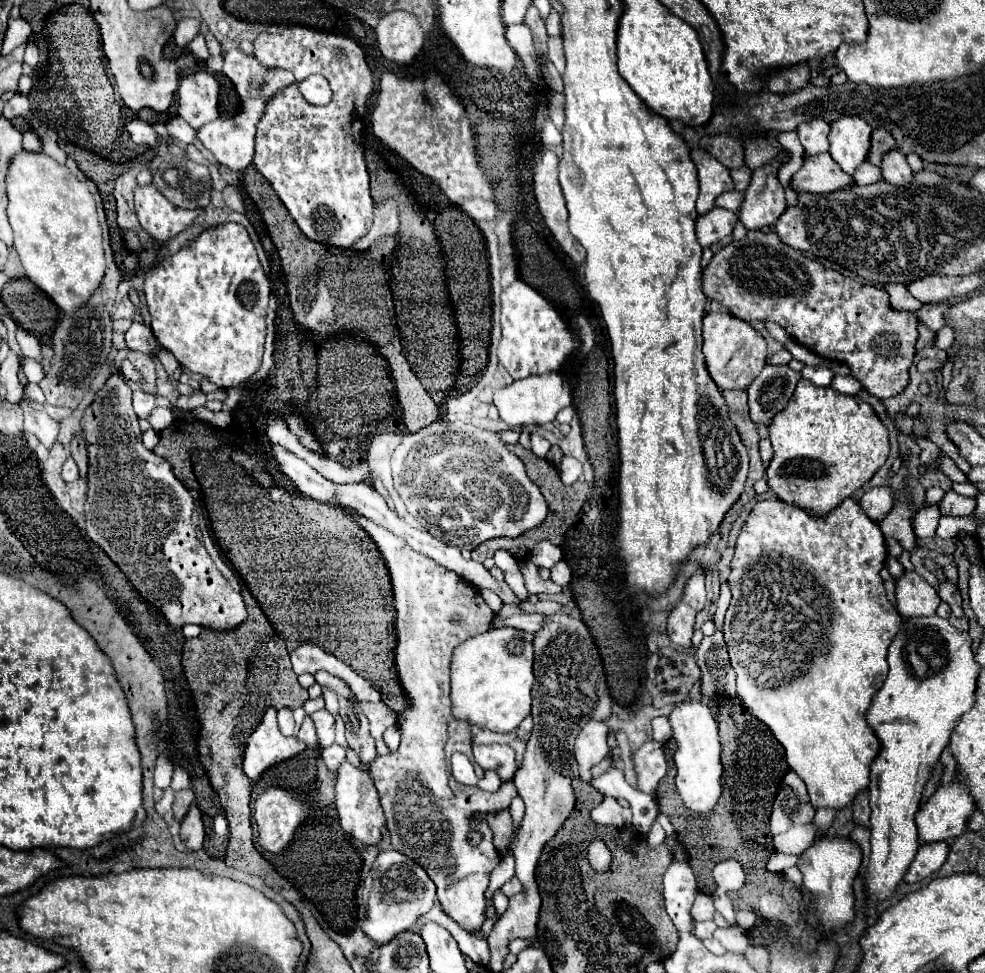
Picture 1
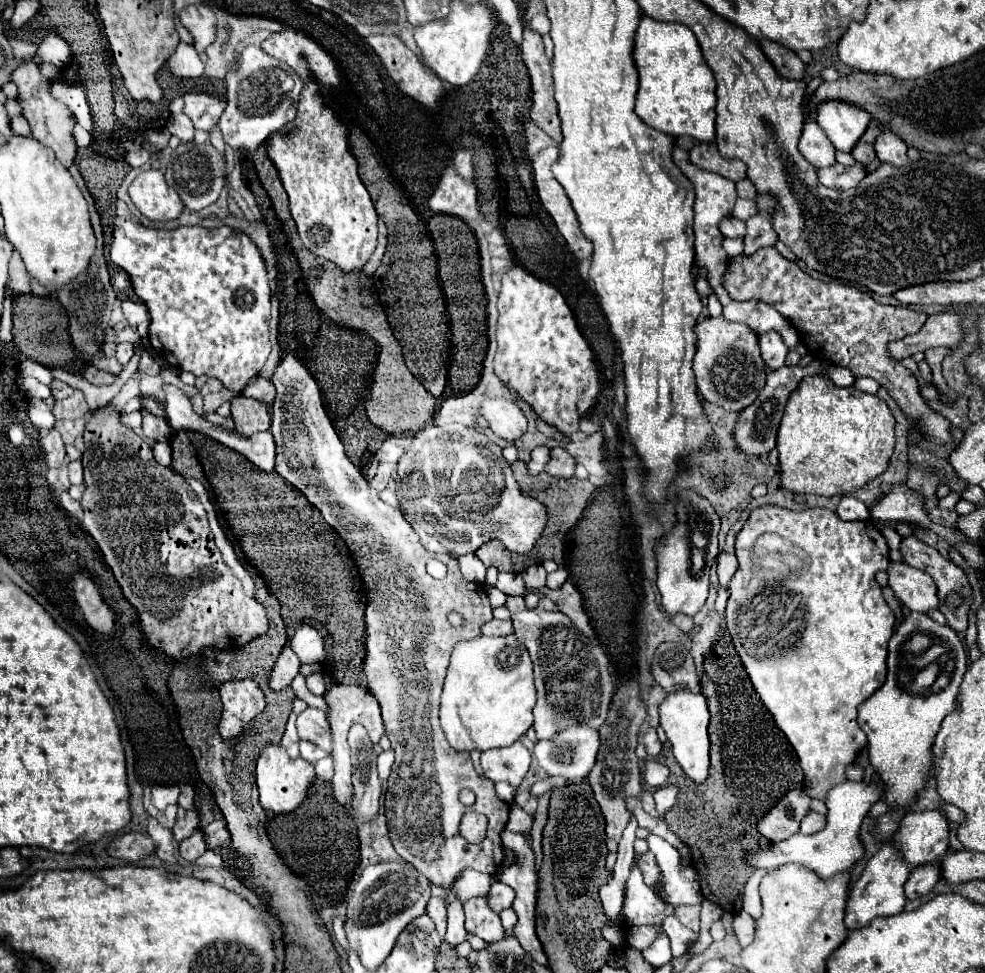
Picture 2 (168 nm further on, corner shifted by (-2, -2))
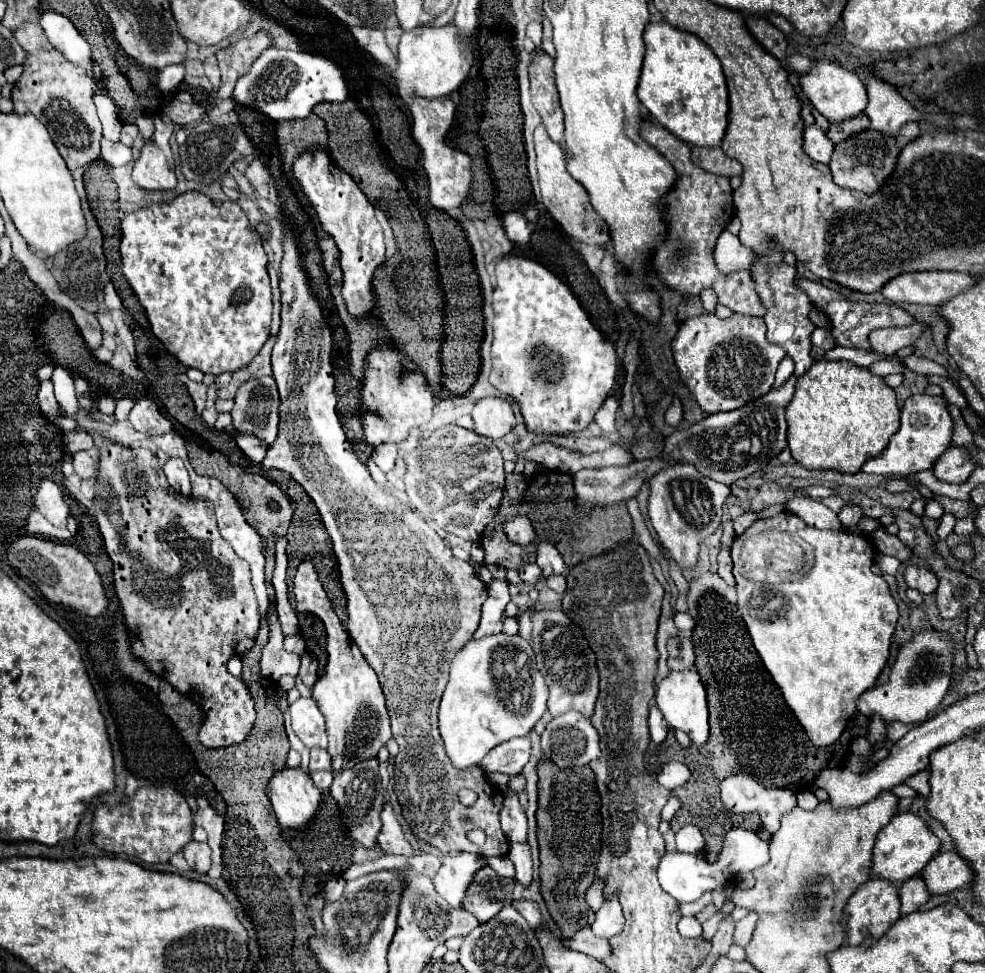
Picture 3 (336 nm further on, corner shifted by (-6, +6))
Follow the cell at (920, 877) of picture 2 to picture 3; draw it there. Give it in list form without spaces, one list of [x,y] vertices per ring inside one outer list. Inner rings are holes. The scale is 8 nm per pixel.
[[[920,876],[910,878],[910,882],[904,882],[900,886],[900,900],[902,900],[902,914],[910,914],[918,910],[920,904],[928,902],[930,892],[926,890],[926,884],[922,882]]]

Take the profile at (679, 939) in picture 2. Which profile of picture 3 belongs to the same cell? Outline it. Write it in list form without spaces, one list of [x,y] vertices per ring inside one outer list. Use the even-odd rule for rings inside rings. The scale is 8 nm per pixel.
[[[690,916],[690,918],[680,918],[680,922],[678,922],[678,932],[680,932],[680,934],[702,934],[702,926],[700,926],[700,922],[698,922],[694,916]]]

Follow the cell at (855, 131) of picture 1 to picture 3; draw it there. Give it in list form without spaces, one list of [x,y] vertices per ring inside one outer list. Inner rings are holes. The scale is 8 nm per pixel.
[[[818,60],[814,70],[810,70],[808,74],[804,74],[800,78],[800,88],[804,90],[806,98],[814,104],[814,108],[826,116],[832,124],[838,122],[846,122],[858,114],[862,114],[868,106],[868,92],[866,92],[866,84],[860,80],[860,76],[856,72],[844,70],[838,64],[832,64],[828,60]]]

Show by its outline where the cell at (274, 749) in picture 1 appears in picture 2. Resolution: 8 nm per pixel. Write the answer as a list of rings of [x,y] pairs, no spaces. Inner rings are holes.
[[[270,744],[262,750],[262,754],[258,758],[258,766],[256,766],[256,784],[258,784],[258,792],[260,792],[260,804],[266,812],[276,814],[276,816],[294,812],[308,796],[312,780],[314,780],[312,764],[304,762],[302,758],[292,760],[282,746]]]

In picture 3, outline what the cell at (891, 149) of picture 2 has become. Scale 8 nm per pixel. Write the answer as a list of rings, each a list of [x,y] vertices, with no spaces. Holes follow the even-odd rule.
[[[876,76],[866,78],[866,88],[870,98],[866,114],[872,122],[872,128],[878,130],[880,134],[898,136],[900,128],[906,122],[920,121],[923,118],[945,128],[952,124],[949,114],[921,114],[916,108],[912,108],[898,92],[894,92],[896,90],[894,86],[878,80]]]

